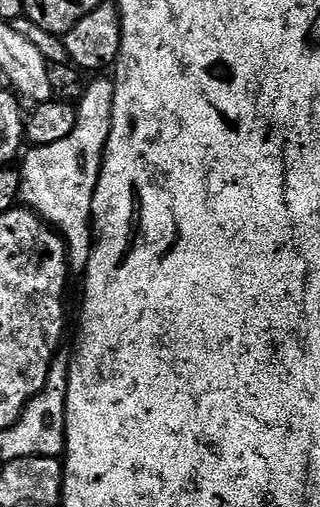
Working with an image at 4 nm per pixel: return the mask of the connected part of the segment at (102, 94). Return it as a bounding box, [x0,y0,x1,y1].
[19,77,116,273]

